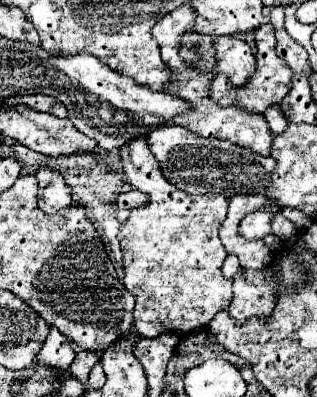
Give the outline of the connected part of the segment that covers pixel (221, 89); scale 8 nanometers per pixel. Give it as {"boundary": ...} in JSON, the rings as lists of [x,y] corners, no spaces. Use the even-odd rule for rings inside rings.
{"boundary":[[[270,23],[262,25],[255,30],[256,43],[256,73],[252,75],[250,83],[246,83],[246,87],[238,87],[234,89],[224,75],[218,75],[212,85],[210,85],[210,97],[216,99],[218,105],[230,105],[230,103],[238,103],[240,107],[246,107],[248,111],[254,113],[264,113],[266,107],[270,107],[270,103],[282,103],[284,95],[290,91],[290,77],[292,77],[292,69],[290,65],[276,55],[276,37],[274,37],[274,27]]]}

